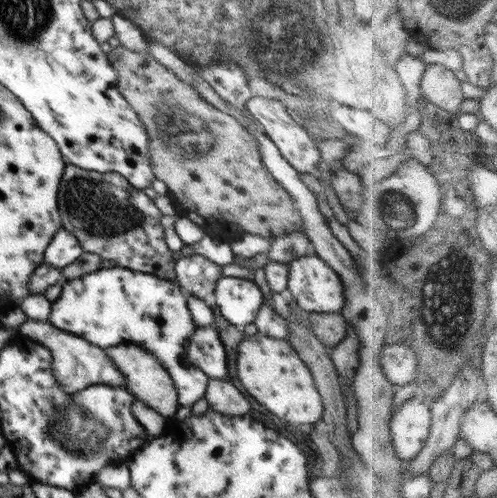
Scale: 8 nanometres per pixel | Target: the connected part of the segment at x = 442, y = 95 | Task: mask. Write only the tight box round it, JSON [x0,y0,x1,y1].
[422,65,465,116]

